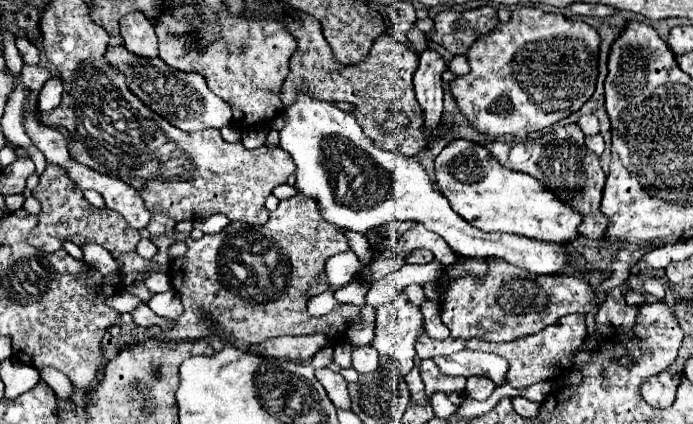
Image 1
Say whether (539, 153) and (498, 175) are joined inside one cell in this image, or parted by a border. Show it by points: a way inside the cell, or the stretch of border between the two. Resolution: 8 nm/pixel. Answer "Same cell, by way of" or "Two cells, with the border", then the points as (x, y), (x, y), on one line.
Two cells, with the border (483, 145), (508, 170), (523, 172), (539, 180), (562, 202), (578, 210), (583, 216), (582, 221)

